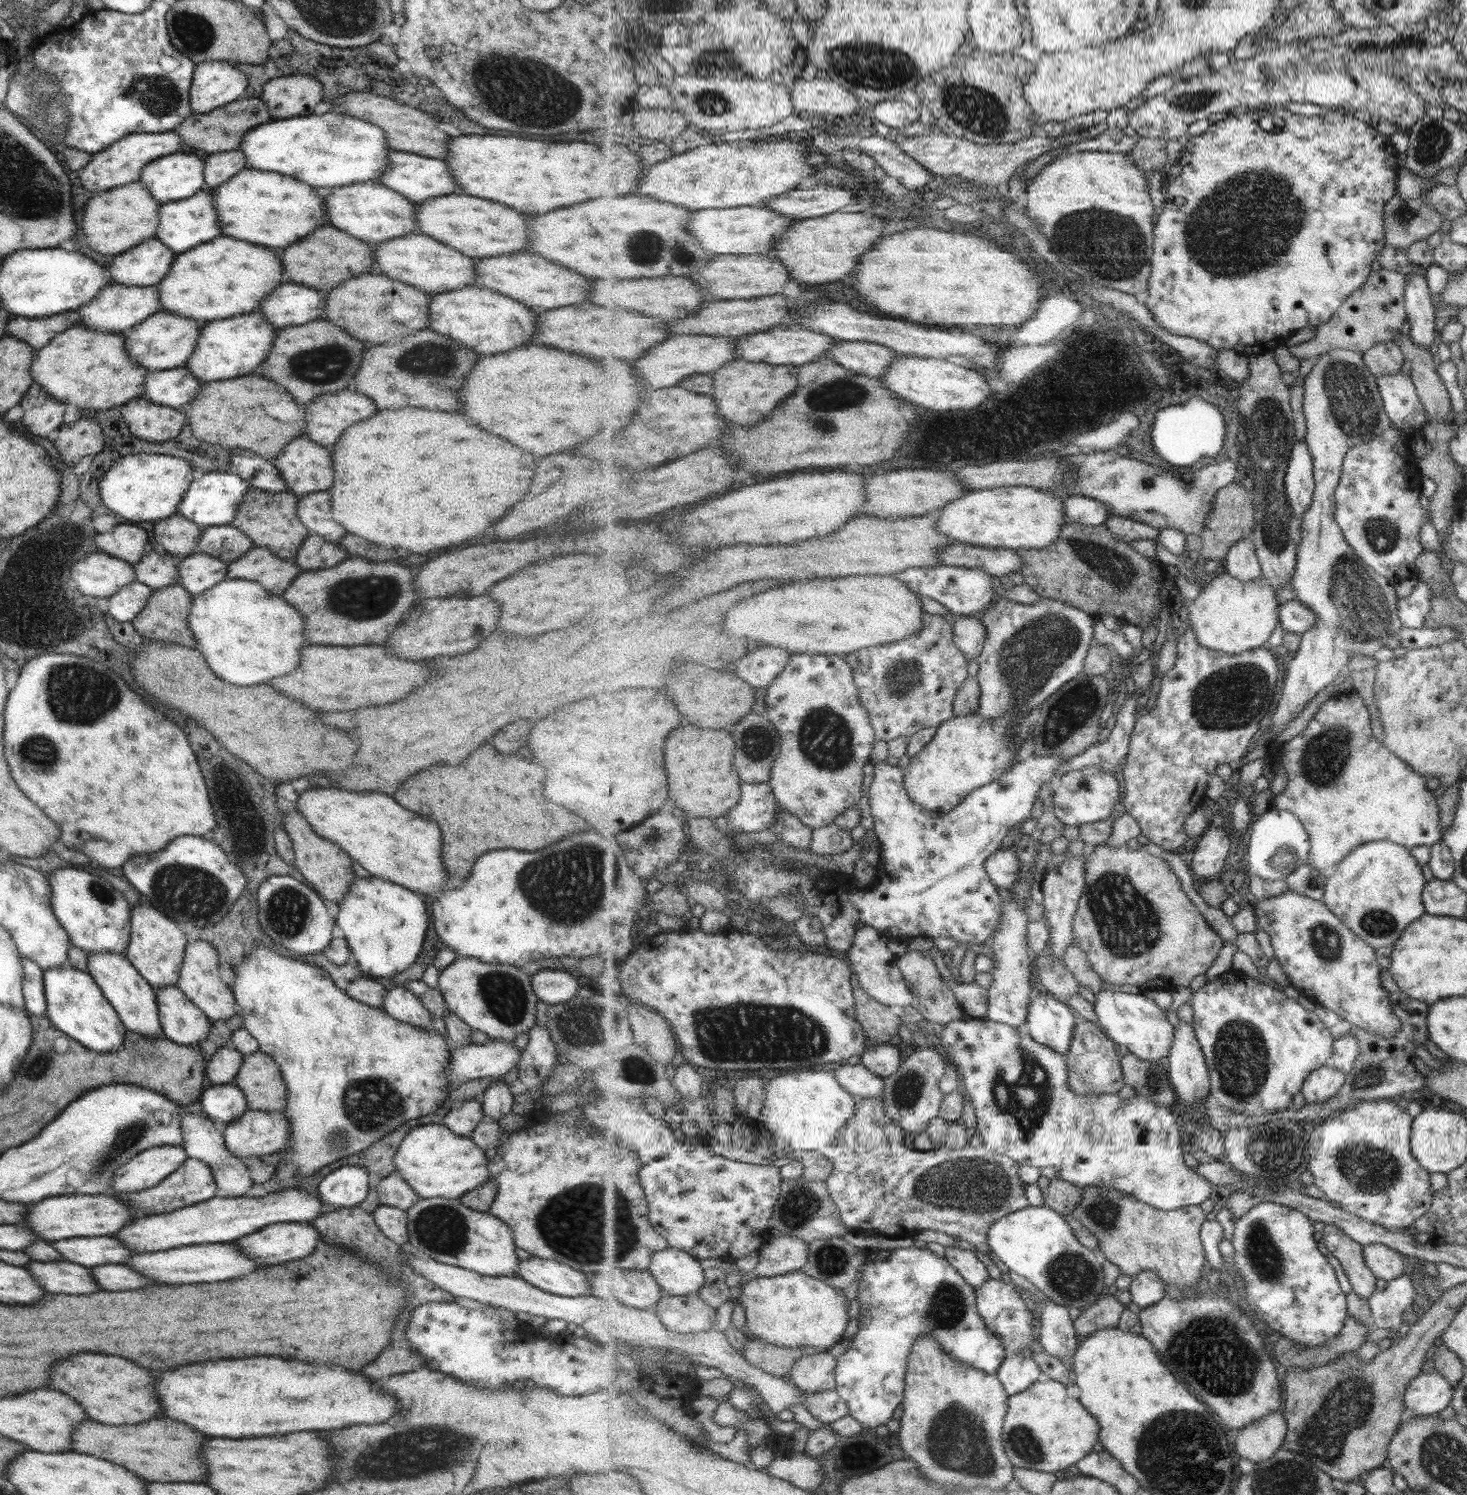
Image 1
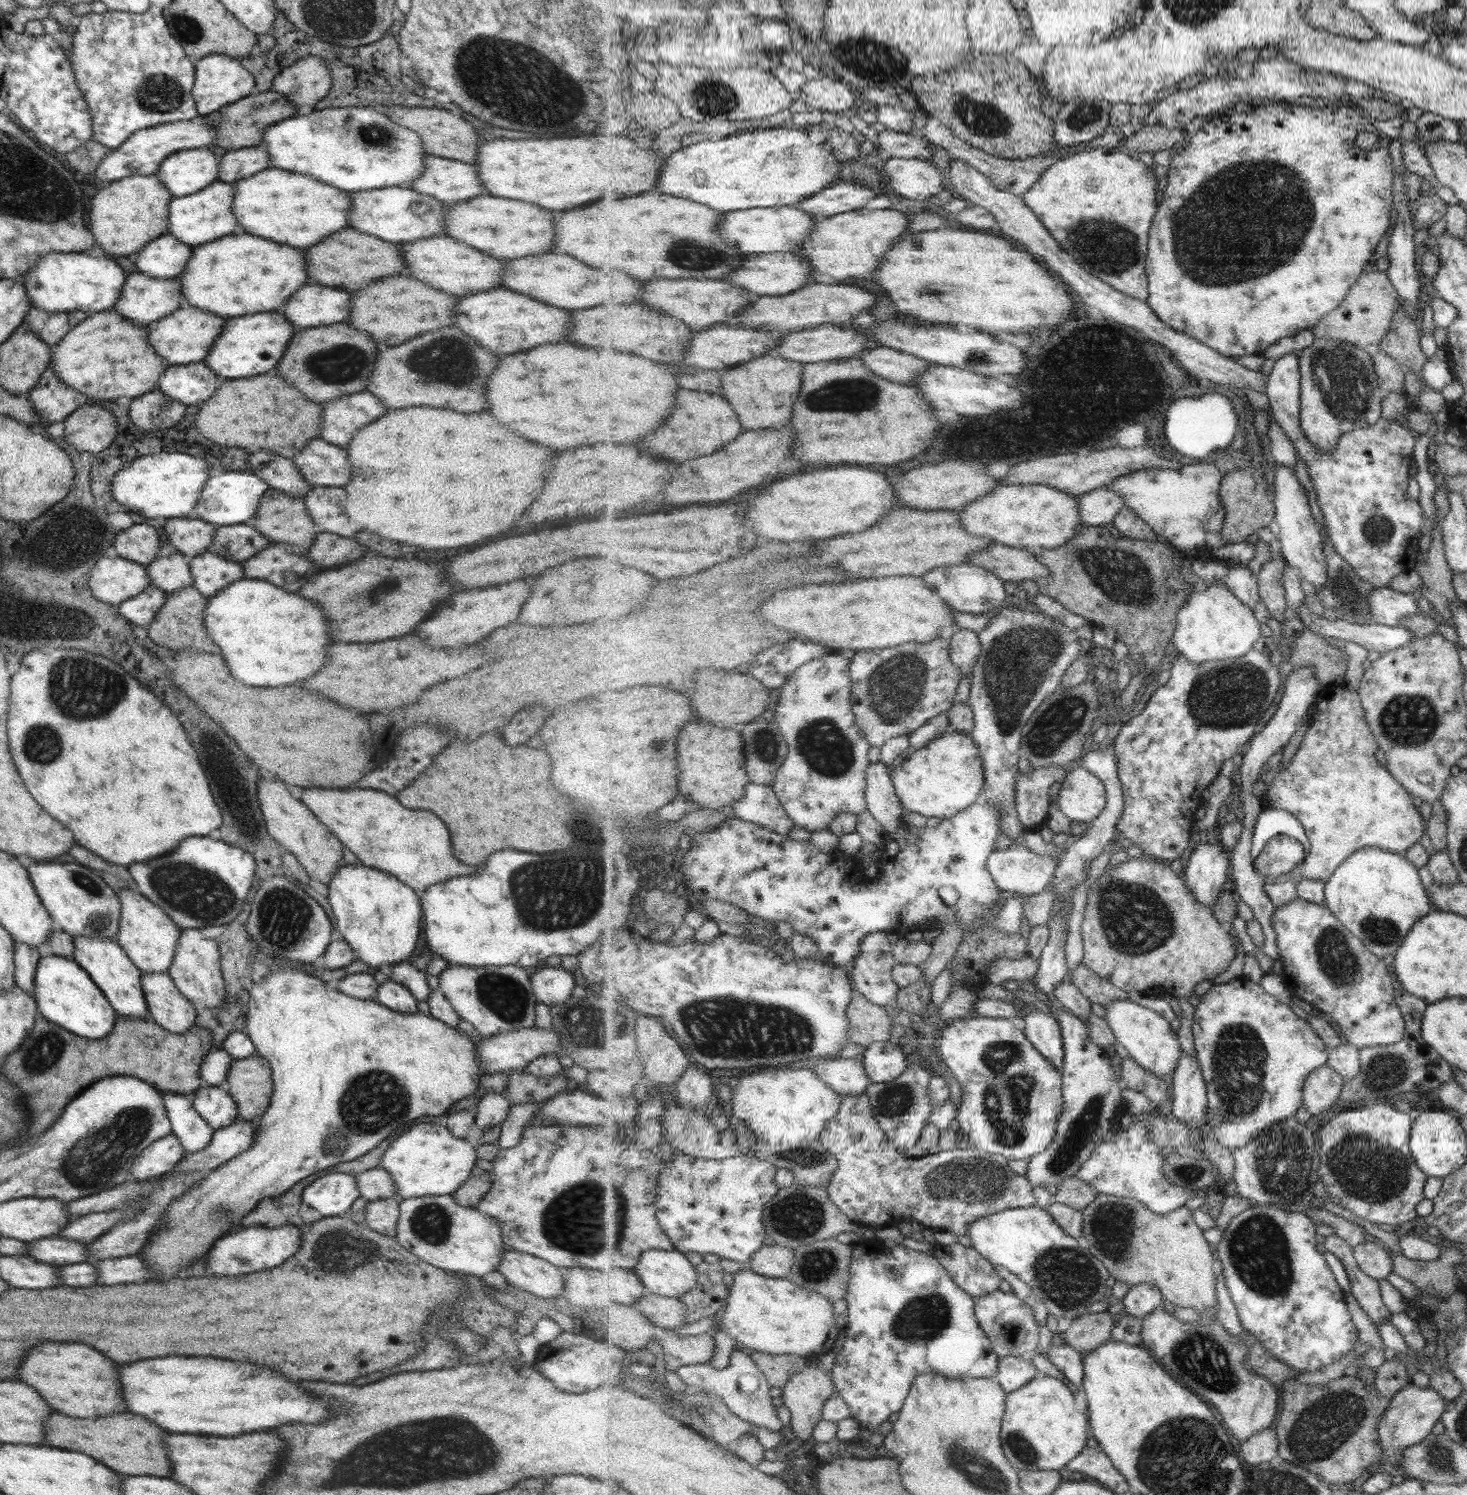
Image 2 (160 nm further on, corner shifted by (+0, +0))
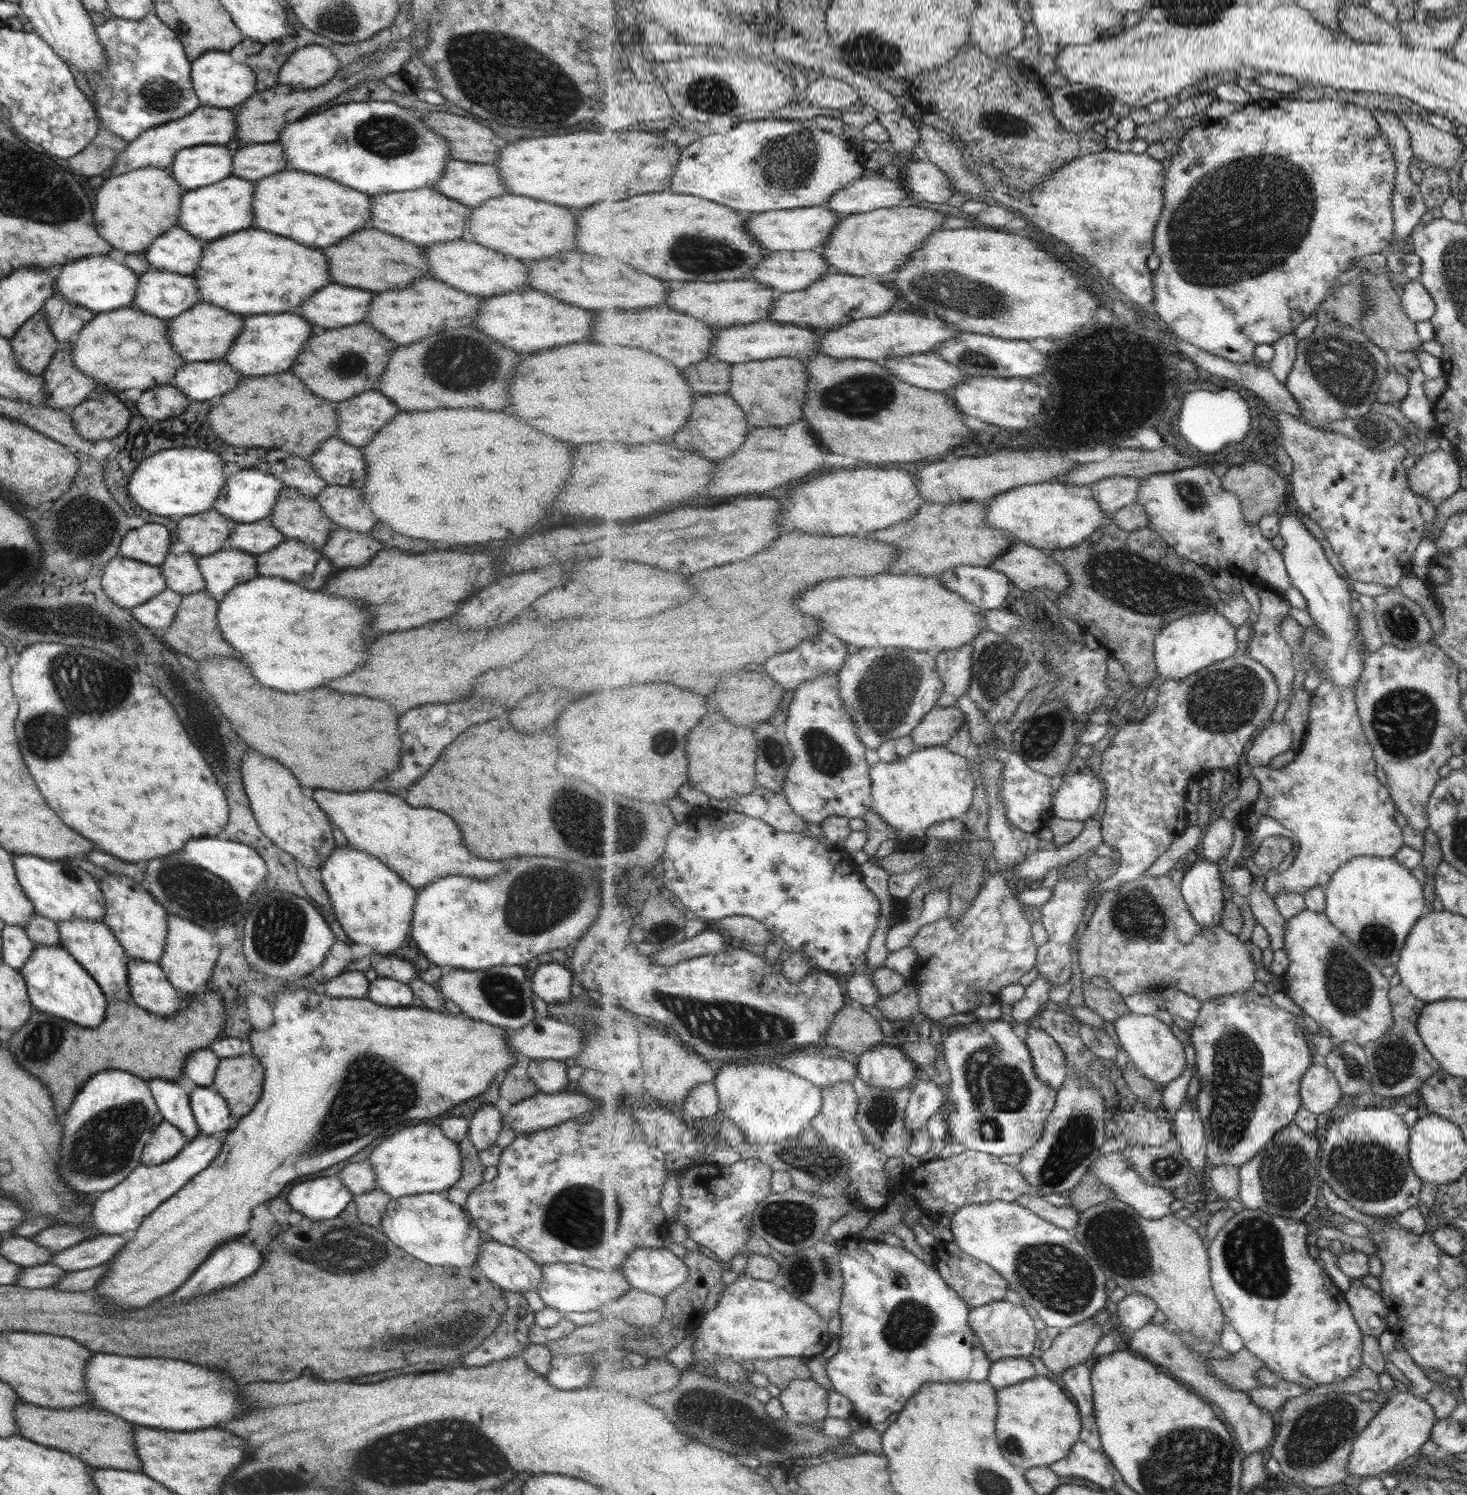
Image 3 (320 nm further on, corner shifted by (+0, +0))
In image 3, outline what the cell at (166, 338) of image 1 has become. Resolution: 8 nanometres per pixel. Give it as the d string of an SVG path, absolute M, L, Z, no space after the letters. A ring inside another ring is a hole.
M203 301L200 302L201 304L191 306L187 312L183 312L183 314L172 319L173 324L169 324L169 330L167 330L167 340L169 340L169 344L173 342L175 352L179 352L179 356L185 362L222 360L225 352L238 338L243 320L239 318L239 315L235 316L231 312L225 312L223 308L217 308L213 304L205 304Z

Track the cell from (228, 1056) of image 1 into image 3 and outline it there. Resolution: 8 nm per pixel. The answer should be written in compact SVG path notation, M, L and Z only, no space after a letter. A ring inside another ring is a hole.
M208 1048L194 1050L183 1059L182 1076L197 1087L211 1088L217 1063L218 1056L215 1056Z

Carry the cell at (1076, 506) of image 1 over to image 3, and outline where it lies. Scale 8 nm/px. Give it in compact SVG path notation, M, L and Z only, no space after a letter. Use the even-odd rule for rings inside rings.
M1117 475L1101 479L1091 487L1106 516L1111 516L1137 502L1140 479Z

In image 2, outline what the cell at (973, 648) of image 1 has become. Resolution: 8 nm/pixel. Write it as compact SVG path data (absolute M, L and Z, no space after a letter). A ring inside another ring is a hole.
M957 629L950 634L951 660L961 669L963 677L972 675L982 656L983 646L979 634L968 629Z

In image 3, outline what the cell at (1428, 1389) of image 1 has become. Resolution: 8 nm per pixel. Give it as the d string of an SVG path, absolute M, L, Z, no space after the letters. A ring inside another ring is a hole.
M1398 1387L1369 1426L1358 1436L1346 1471L1355 1478L1385 1475L1387 1470L1395 1468L1395 1464L1419 1451L1420 1446L1430 1438L1434 1422L1435 1415L1424 1398L1413 1396L1407 1390Z

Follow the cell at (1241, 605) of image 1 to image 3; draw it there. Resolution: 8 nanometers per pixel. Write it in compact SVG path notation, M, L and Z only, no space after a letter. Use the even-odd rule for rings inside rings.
M1211 609L1173 621L1159 634L1155 642L1155 660L1159 669L1160 681L1185 680L1216 661L1231 658L1243 653L1244 646L1237 640L1237 627L1225 619L1223 610Z

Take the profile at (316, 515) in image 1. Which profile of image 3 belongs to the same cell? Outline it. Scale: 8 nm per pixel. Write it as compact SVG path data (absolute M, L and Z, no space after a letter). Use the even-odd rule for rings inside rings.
M326 485L314 500L320 504L321 510L334 528L365 533L373 528L377 520L369 512L369 508L365 508L361 489Z

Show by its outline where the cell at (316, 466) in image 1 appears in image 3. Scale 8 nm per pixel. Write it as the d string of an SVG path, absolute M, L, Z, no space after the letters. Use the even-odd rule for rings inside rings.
M335 437L328 438L308 457L319 478L327 485L361 489L365 482L365 461L361 448Z

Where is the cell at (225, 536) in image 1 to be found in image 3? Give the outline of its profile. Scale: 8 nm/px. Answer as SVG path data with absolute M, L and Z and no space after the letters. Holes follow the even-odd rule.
M269 522L234 523L226 547L236 548L241 552L256 556L275 548L282 541L281 538L284 536Z

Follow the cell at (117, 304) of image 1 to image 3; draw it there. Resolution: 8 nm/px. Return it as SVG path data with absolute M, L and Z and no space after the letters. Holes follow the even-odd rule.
M150 269L138 277L131 306L165 321L200 301L193 276Z

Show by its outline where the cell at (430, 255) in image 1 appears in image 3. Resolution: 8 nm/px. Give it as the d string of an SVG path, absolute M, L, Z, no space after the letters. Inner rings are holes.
M461 238L439 242L423 248L423 252L423 258L427 258L429 270L433 272L435 278L439 276L441 282L473 296L499 296L499 294L521 290L527 284L527 270L519 260L493 252L475 241Z

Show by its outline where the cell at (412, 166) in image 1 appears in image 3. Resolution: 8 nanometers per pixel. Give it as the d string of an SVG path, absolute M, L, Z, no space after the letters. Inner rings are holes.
M449 159L446 162L442 177L432 189L451 200L456 200L459 204L464 204L473 209L490 198L504 195L505 184L503 183L502 176L495 164L475 164Z

